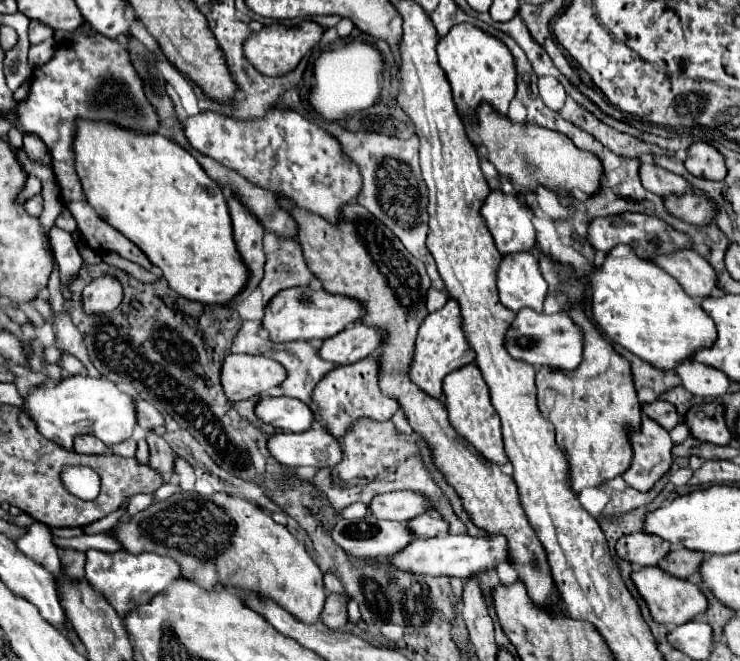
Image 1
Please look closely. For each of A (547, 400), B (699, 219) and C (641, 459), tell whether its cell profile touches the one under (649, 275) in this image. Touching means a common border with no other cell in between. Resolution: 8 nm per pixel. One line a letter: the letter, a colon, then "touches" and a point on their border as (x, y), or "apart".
A: touches (603, 334)
B: apart
C: apart

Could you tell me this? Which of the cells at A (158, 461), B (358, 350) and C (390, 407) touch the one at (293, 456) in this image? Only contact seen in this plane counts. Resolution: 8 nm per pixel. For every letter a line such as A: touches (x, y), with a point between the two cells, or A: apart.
A: apart
B: apart
C: touches (329, 432)

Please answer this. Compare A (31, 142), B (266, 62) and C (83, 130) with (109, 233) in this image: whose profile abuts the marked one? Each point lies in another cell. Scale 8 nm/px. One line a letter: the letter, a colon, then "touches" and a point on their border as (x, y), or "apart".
A: touches (42, 142)
B: apart
C: touches (81, 184)

